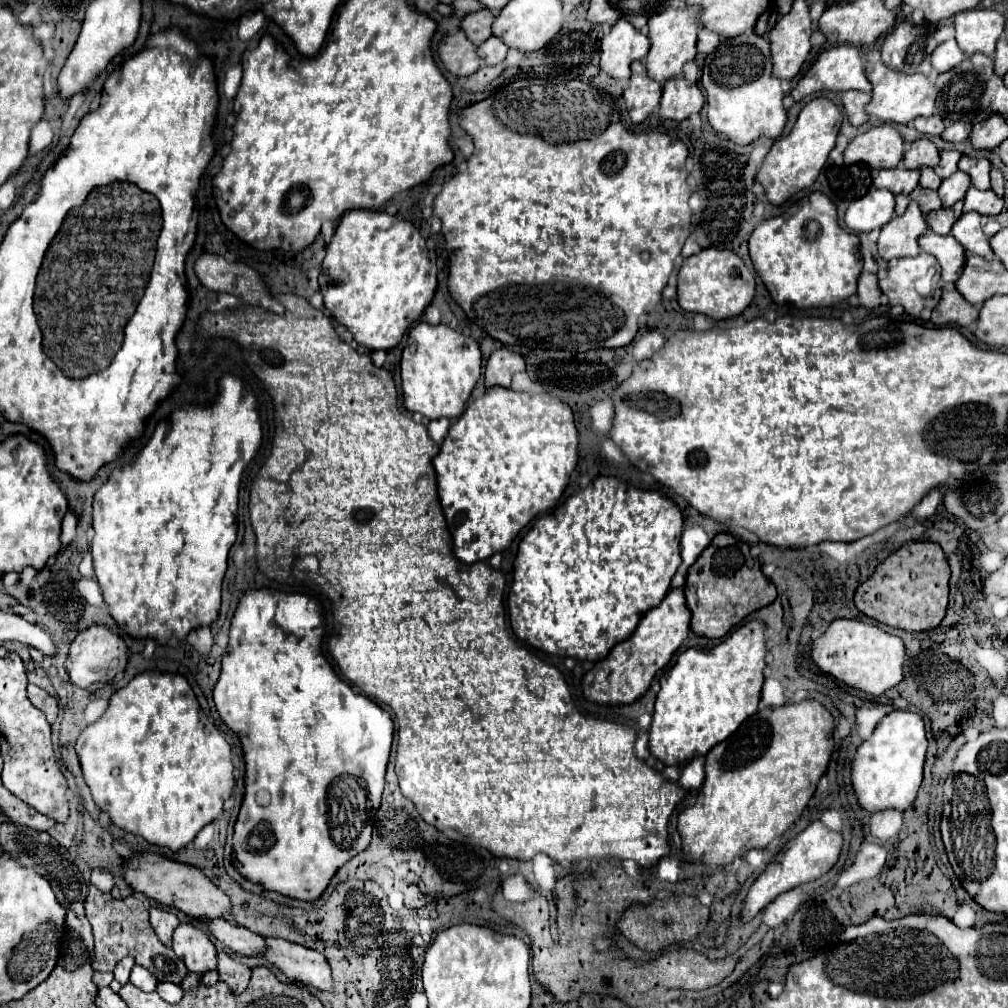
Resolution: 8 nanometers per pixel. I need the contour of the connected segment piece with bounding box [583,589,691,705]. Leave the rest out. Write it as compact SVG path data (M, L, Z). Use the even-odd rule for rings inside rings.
M671 589L661 601L661 605L657 605L657 609L649 611L641 619L633 635L617 643L617 647L613 647L613 651L605 659L597 661L595 667L585 675L583 695L589 701L601 703L601 705L633 703L635 699L639 699L649 689L653 675L669 663L673 653L687 639L689 623L691 623L691 611L687 609L683 589Z

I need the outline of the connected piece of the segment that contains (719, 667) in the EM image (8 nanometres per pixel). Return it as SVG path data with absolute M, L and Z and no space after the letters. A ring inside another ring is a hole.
M753 619L737 627L711 651L697 647L679 655L675 665L661 677L653 723L649 729L649 751L665 765L681 765L707 755L711 747L725 741L749 715L757 711L767 655L765 623Z

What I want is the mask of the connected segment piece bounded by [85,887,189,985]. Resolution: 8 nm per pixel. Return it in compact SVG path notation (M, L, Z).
M89 887L89 895L85 899L85 911L95 937L95 955L93 955L95 971L113 971L115 965L129 953L139 965L147 967L159 981L171 981L175 985L181 985L189 969L179 957L175 957L173 949L169 949L165 943L159 941L157 933L149 923L149 907L143 903L139 895L129 895L117 901L111 897L111 893L103 893L97 887Z

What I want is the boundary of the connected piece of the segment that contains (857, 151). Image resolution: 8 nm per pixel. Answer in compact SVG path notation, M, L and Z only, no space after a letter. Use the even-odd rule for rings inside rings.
M891 125L873 127L857 135L844 151L844 165L869 163L875 169L893 169L905 153L903 137Z

